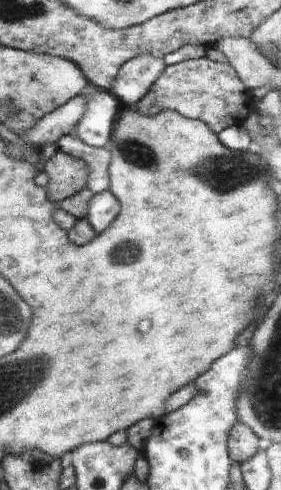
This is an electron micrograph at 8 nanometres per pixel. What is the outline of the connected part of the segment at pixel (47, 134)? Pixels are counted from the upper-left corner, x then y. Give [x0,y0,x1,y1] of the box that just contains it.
[17,94,88,147]

